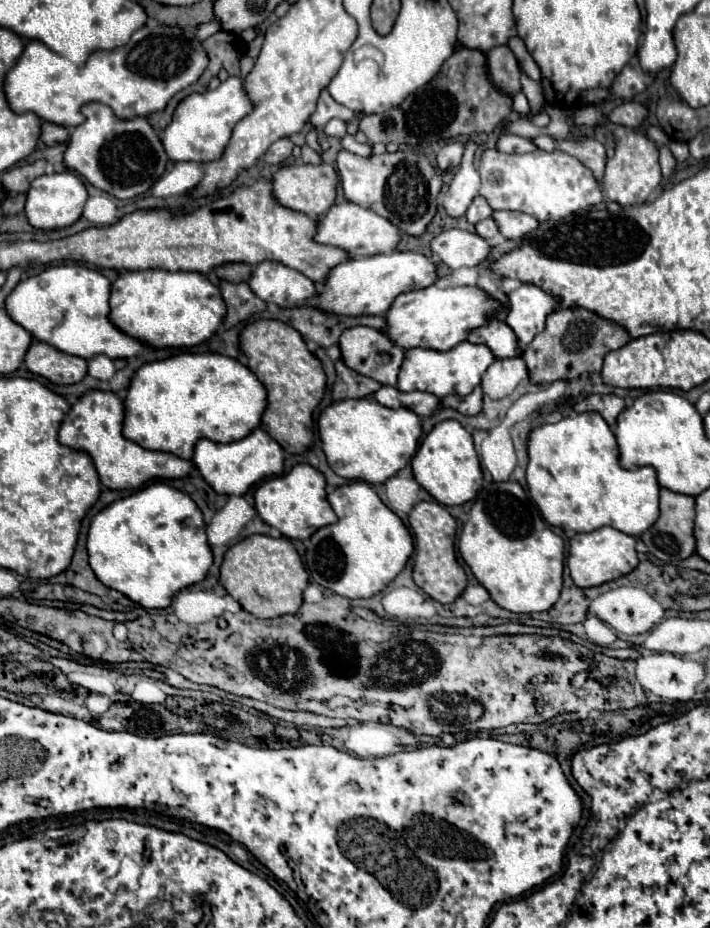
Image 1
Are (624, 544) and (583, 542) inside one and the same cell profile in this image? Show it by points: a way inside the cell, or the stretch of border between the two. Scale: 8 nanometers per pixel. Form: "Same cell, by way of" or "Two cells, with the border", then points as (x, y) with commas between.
Same cell, by way of (587, 545)

